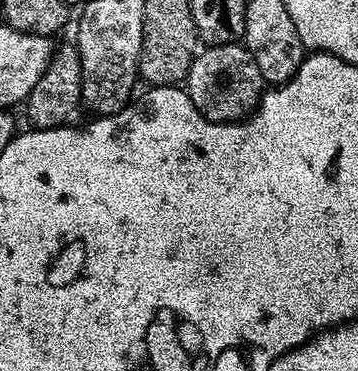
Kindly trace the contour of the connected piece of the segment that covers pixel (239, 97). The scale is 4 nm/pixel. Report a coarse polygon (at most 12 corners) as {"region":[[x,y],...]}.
{"region":[[242,43],[204,47],[185,91],[206,120],[255,111],[265,82]]}

